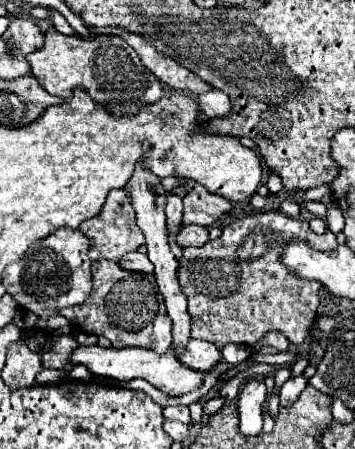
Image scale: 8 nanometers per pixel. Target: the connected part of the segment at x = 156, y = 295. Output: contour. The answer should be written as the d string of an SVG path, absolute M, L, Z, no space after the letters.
M112 261L92 263L94 291L84 305L62 309L60 313L76 331L106 337L114 347L168 347L172 345L172 321L168 317L164 297L156 289L156 277L120 269Z

